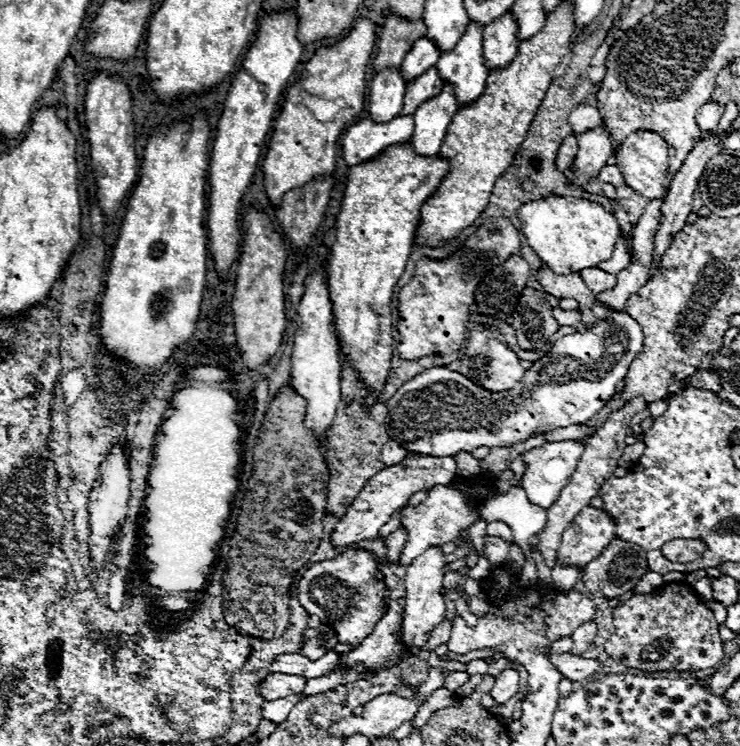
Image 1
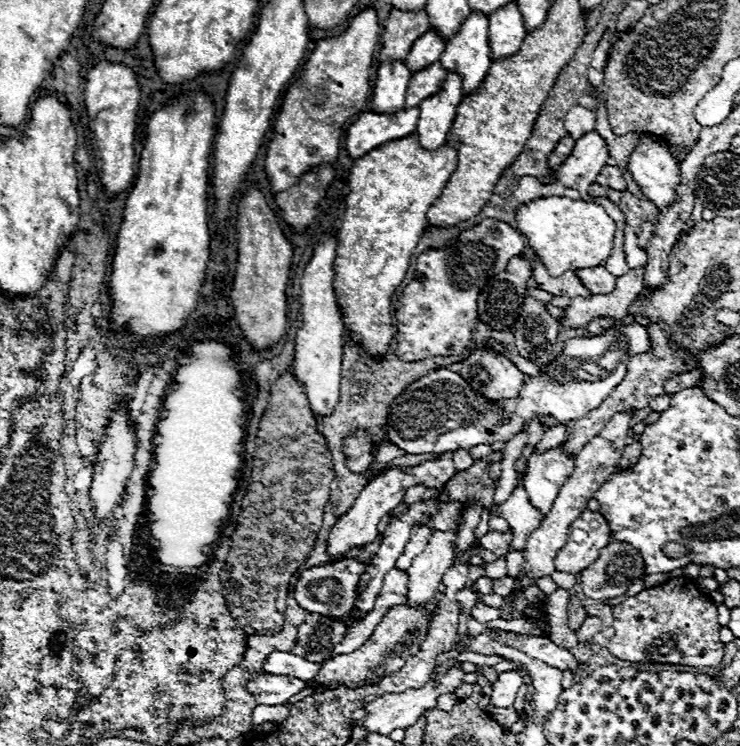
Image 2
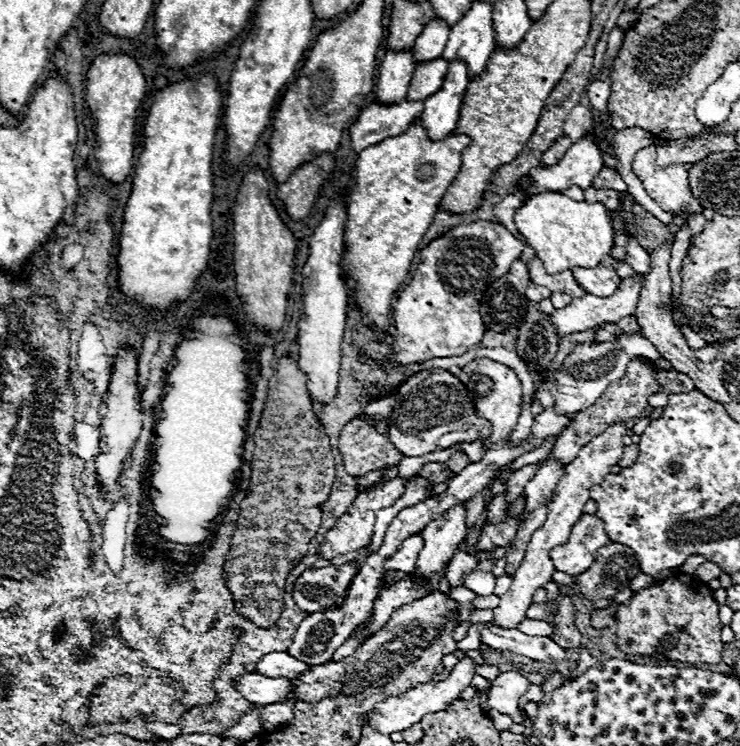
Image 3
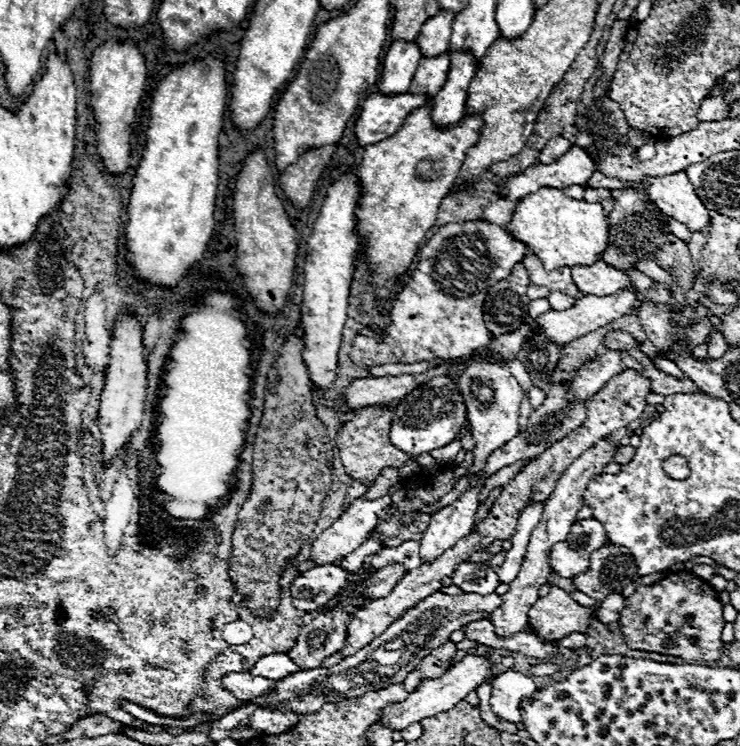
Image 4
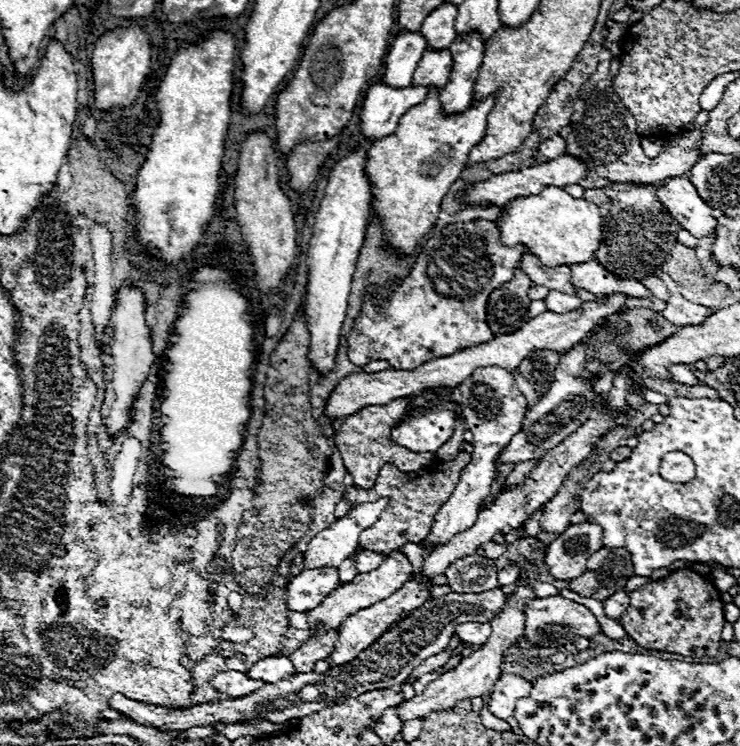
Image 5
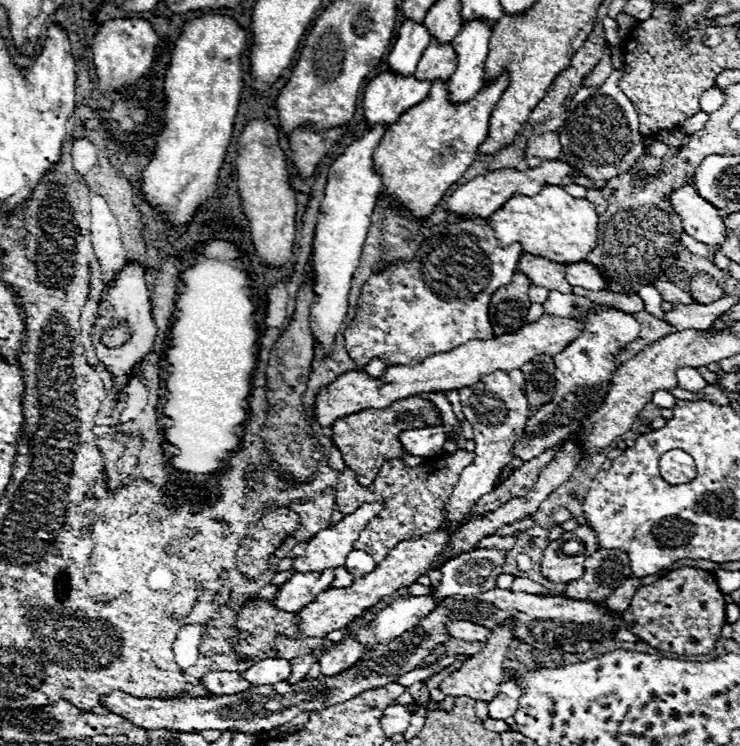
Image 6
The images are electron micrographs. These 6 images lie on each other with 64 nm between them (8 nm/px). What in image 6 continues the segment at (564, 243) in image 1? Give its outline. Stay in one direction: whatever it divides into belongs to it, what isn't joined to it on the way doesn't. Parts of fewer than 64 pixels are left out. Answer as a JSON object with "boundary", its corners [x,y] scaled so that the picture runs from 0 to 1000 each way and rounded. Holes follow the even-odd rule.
{"boundary":[[[735,249],[730,260],[719,265],[705,260],[692,263],[659,292],[659,300],[670,308],[676,330],[703,324],[708,338],[757,354],[789,351],[795,338],[805,332],[808,319],[808,287],[803,282],[803,273],[789,265],[765,260],[759,249]]]}

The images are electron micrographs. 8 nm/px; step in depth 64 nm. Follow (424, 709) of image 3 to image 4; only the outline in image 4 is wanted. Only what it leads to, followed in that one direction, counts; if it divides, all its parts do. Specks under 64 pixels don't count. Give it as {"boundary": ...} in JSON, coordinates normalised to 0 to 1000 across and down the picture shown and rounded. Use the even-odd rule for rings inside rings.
{"boundary":[[[627,879],[619,890],[614,890],[603,903],[597,903],[595,909],[589,912],[576,912],[570,914],[559,928],[551,930],[549,938],[543,941],[535,941],[535,944],[524,944],[519,946],[519,952],[514,954],[514,965],[519,973],[524,973],[527,979],[546,979],[551,976],[554,971],[559,968],[568,968],[570,962],[578,962],[578,960],[586,960],[592,954],[603,954],[608,952],[616,941],[627,938],[632,928],[643,925],[643,920],[651,914],[651,912],[665,912],[665,895],[657,890],[657,885],[651,879]]]}

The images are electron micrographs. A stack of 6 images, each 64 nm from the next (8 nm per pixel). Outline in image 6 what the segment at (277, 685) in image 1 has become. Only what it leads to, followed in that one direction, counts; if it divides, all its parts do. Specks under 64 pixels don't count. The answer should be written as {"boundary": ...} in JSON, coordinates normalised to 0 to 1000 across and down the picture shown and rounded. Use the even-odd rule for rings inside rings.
{"boundary":[[[284,901],[273,909],[273,914],[286,930],[297,933],[314,933],[341,922],[341,917],[335,917],[335,912],[330,912],[322,901]]]}

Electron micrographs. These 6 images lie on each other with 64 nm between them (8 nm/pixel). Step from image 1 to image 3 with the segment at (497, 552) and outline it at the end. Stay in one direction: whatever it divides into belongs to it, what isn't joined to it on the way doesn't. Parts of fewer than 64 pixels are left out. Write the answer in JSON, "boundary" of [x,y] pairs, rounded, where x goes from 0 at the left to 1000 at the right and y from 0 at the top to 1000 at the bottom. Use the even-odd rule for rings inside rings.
{"boundary":[[[684,692],[684,702],[676,705],[665,705],[659,702],[646,721],[643,737],[665,737],[665,735],[684,735],[692,729],[697,718],[697,697]]]}

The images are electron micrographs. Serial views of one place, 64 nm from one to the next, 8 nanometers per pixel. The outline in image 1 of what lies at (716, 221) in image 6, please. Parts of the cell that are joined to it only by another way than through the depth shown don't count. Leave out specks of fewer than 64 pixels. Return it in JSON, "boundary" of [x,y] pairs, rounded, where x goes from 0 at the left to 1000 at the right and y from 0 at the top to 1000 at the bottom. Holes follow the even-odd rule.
{"boundary":[[[876,174],[857,177],[835,196],[830,214],[838,231],[843,231],[849,252],[854,252],[857,257],[873,265],[895,265],[897,244],[900,244],[900,225],[903,225],[903,196],[886,177],[876,177]]]}

